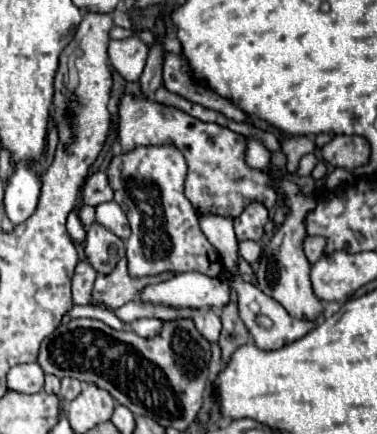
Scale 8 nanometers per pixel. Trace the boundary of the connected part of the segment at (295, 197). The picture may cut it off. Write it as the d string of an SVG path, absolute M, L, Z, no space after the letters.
M288 179L280 181L278 187L284 193L286 205L290 207L290 215L286 217L282 227L274 233L272 241L262 251L258 273L256 273L258 289L264 291L268 297L276 299L292 317L316 321L316 319L322 317L324 307L322 307L322 301L312 291L310 263L308 263L308 259L306 259L306 255L302 251L302 239L306 237L306 227L302 227L302 215L306 215L306 211L310 211L310 207L314 207L314 199L302 195L300 189Z

